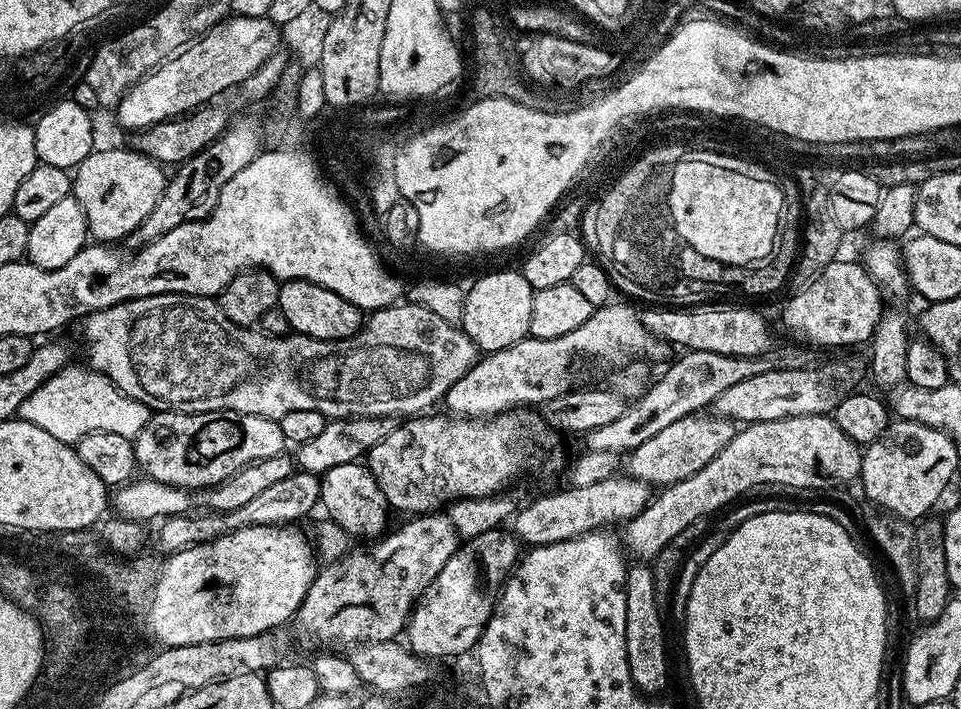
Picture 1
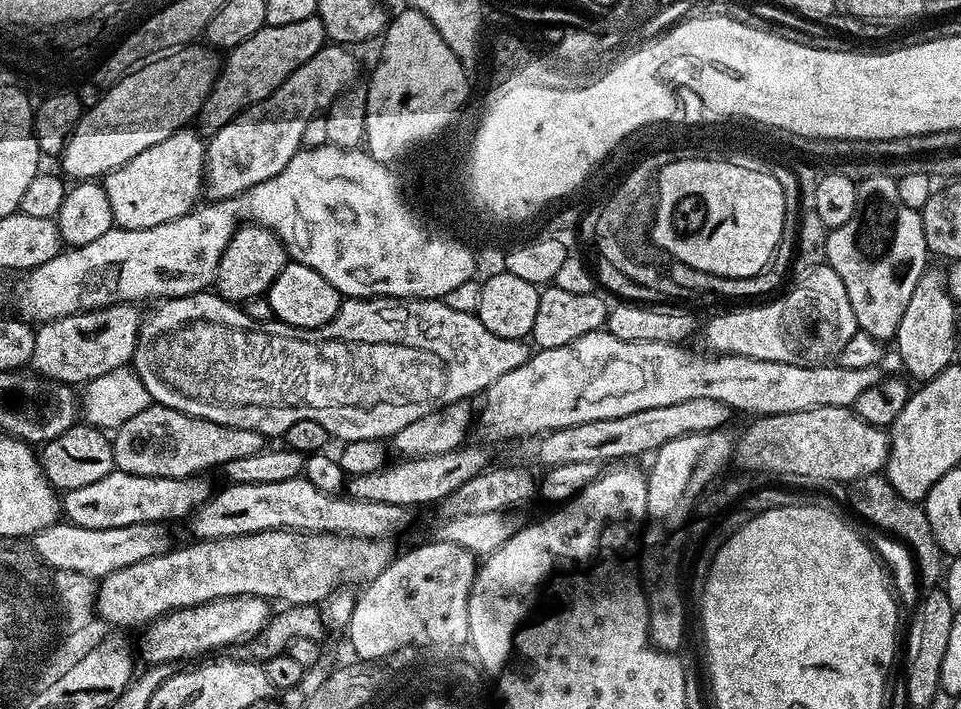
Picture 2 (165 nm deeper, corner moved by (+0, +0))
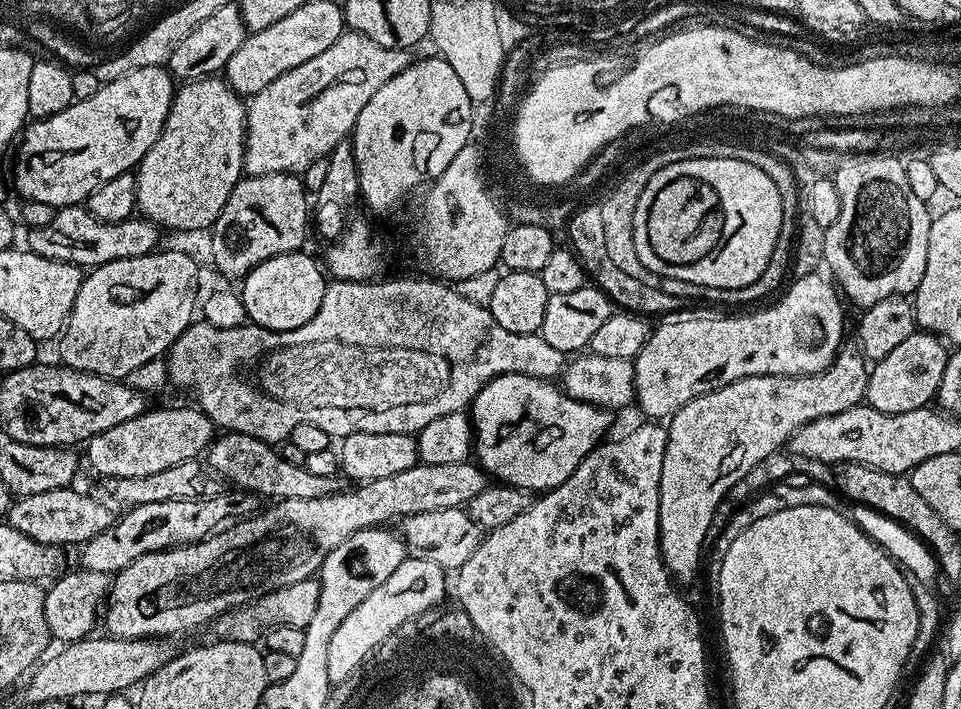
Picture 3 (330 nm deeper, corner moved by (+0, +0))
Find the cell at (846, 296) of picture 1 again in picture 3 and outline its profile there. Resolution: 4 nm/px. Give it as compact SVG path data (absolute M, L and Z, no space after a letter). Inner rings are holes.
M820 274L810 276L796 276L793 284L787 285L788 293L781 298L777 304L772 304L769 308L764 308L761 312L752 312L749 316L692 316L694 314L676 314L671 318L661 319L661 324L651 329L648 333L648 341L642 346L642 350L636 355L632 365L634 370L634 386L636 387L635 403L640 404L640 408L648 418L670 418L686 402L690 402L696 396L701 396L707 392L712 392L715 388L726 386L735 380L750 378L751 376L813 376L822 370L826 370L832 364L837 352L841 351L844 340L844 308L840 305L842 296L834 287L831 279L823 280Z

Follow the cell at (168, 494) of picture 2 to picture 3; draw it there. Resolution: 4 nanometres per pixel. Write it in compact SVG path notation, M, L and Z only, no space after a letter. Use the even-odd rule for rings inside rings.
M76 486L30 494L17 499L9 507L6 522L14 530L26 534L26 538L34 538L34 542L79 546L94 538L94 534L102 534L102 530L109 528L114 519L113 509L95 495L92 496L79 492Z

